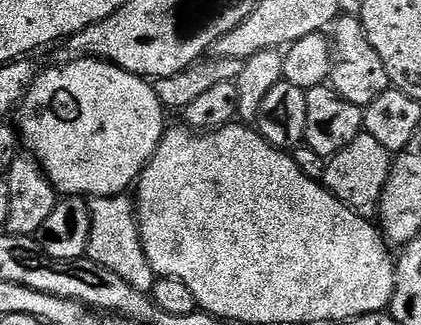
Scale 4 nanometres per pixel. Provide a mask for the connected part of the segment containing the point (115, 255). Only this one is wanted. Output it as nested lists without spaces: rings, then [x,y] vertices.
[[[128,195],[94,197],[88,201],[88,210],[90,211],[90,243],[86,254],[87,260],[106,267],[106,271],[114,271],[114,275],[130,283],[130,287],[151,294],[157,276],[150,267],[150,259],[146,259],[146,251],[140,238],[140,223],[135,200]]]

